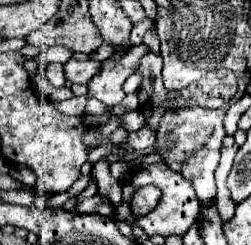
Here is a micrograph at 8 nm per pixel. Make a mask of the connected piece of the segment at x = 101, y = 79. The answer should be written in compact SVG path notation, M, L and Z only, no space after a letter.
M141 44L132 46L119 61L113 61L113 59L103 61L99 75L95 75L95 79L91 83L87 83L89 97L95 97L109 107L121 103L125 97L125 91L123 91L125 79L134 73L139 67L140 59L148 52L150 52L150 48Z

